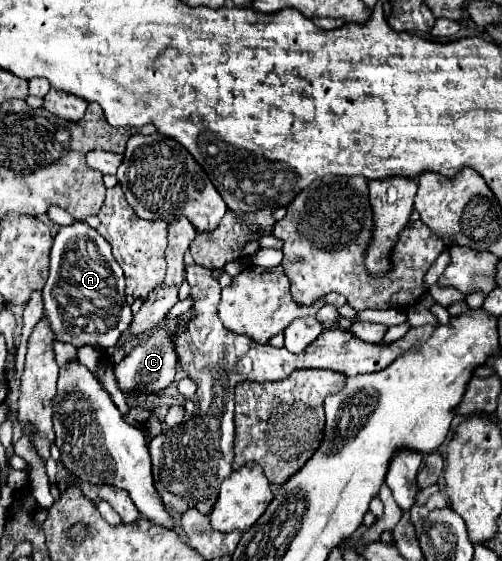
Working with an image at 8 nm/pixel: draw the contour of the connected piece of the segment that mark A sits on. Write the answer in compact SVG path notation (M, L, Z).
M86 222L60 226L60 230L56 232L54 246L50 252L50 274L48 274L48 282L42 288L42 298L44 298L44 318L48 320L56 340L68 342L72 346L92 344L102 348L112 348L132 322L132 312L124 296L122 268L112 258L110 244Z

